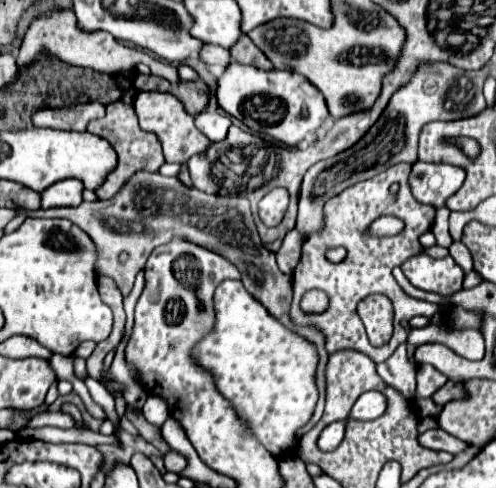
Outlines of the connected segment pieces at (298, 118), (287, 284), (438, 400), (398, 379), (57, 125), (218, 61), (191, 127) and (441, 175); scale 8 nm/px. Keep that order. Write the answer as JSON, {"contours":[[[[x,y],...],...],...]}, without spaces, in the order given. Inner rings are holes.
{"contours":[[[[233,62],[219,78],[217,102],[227,114],[241,120],[253,132],[267,134],[285,146],[295,146],[305,140],[307,134],[315,134],[329,118],[323,94],[319,94],[319,90],[315,90],[315,86],[311,86],[311,82],[307,82],[301,74],[289,70],[265,72],[237,62]]],[[[137,172],[123,190],[111,198],[91,204],[93,210],[77,210],[77,208],[49,208],[49,210],[33,210],[27,212],[27,216],[37,218],[67,218],[79,228],[85,226],[85,232],[93,238],[99,260],[97,260],[97,272],[99,276],[109,276],[119,286],[123,298],[131,294],[135,274],[145,266],[149,254],[161,246],[171,242],[173,238],[183,238],[187,242],[199,244],[229,262],[235,262],[241,272],[241,282],[249,290],[251,296],[255,296],[271,314],[275,314],[277,320],[283,324],[291,324],[289,306],[293,298],[293,286],[291,276],[283,274],[277,268],[275,254],[269,252],[257,234],[253,216],[251,216],[251,204],[241,194],[207,194],[197,190],[195,186],[185,186],[179,178],[167,178],[161,174],[151,172]],[[113,218],[123,222],[141,222],[145,230],[131,230],[123,232],[121,228],[115,230]]],[[[447,382],[439,392],[433,394],[433,402],[437,406],[445,406],[449,400],[463,396],[463,384],[461,382]]],[[[406,343],[400,344],[388,360],[376,365],[377,373],[393,388],[413,400],[416,391],[417,365],[409,361]]],[[[99,102],[75,104],[75,106],[67,106],[67,108],[43,108],[33,116],[33,124],[39,128],[85,132],[87,122],[103,118],[105,114],[106,106]]],[[[205,44],[203,50],[199,52],[199,56],[213,70],[213,74],[221,74],[233,62],[233,58],[231,58],[231,54],[229,54],[227,48],[213,46],[213,44]]],[[[139,92],[135,96],[133,108],[139,116],[139,126],[147,132],[157,134],[167,162],[185,164],[193,154],[203,154],[205,150],[209,150],[211,140],[197,130],[195,118],[191,114],[187,114],[187,110],[183,110],[183,104],[175,96],[163,94],[163,92]]],[[[415,162],[409,184],[413,196],[421,204],[431,204],[435,208],[443,208],[447,198],[459,190],[465,180],[465,170],[451,164],[427,164]]]]}

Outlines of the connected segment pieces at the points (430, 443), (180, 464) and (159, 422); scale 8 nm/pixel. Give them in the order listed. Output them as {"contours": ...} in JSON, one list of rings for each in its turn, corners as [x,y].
{"contours":[[[[431,428],[423,434],[419,434],[419,442],[431,450],[445,450],[445,452],[453,452],[453,454],[459,454],[459,452],[467,450],[467,446],[469,446],[467,442],[459,440],[457,436],[451,436],[443,428]]],[[[169,452],[169,454],[165,454],[165,468],[169,470],[169,472],[181,472],[183,468],[187,466],[187,460],[179,454],[179,452]]],[[[149,396],[145,406],[141,408],[143,410],[143,416],[147,418],[147,422],[155,424],[155,426],[163,426],[165,420],[169,418],[169,408],[167,408],[167,402],[159,396]]]]}

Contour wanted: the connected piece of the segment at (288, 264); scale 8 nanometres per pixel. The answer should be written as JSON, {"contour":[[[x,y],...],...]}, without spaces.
{"contour":[[[296,229],[290,231],[284,238],[279,251],[276,253],[279,268],[283,272],[293,272],[301,258],[302,240]]]}

